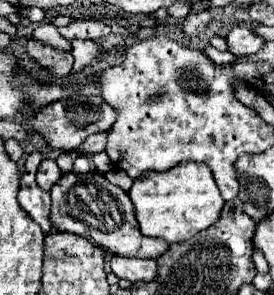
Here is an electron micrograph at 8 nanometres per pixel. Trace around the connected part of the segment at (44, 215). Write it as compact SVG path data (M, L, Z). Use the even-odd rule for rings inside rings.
M32 151L26 159L26 173L22 175L18 203L24 207L24 211L42 227L44 233L50 233L52 221L50 221L50 195L38 187L34 175L42 161L42 151Z

